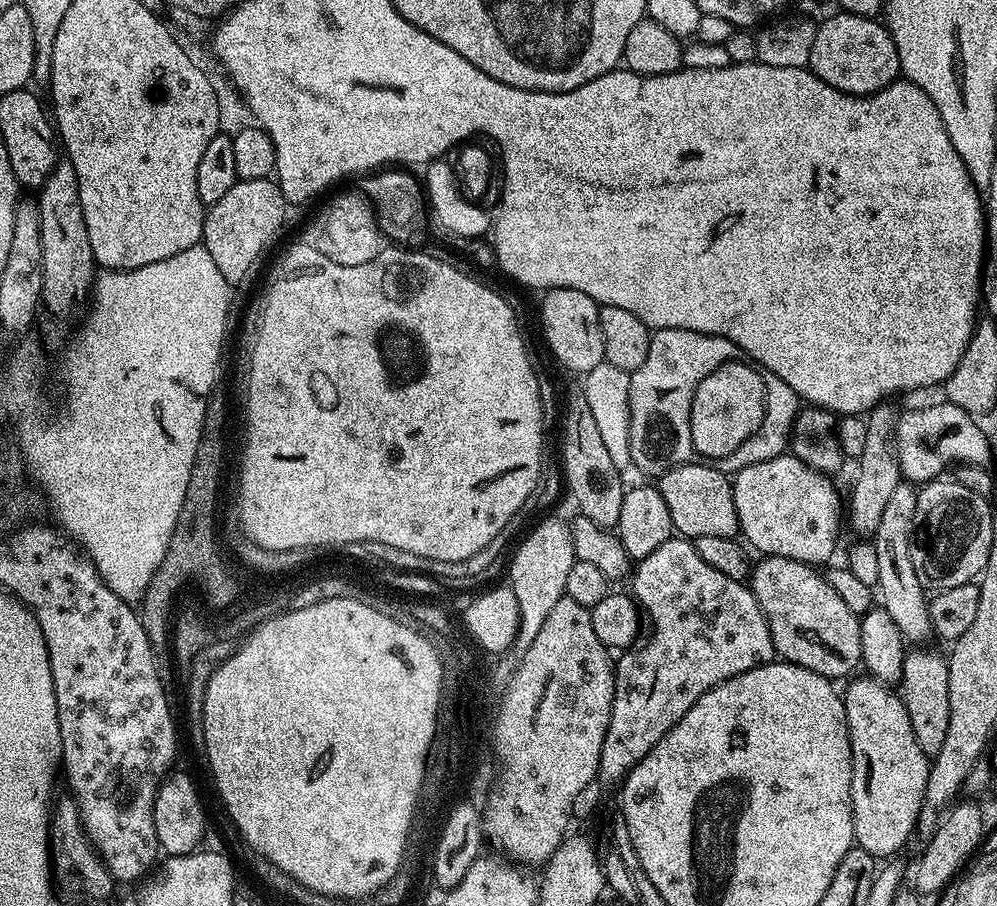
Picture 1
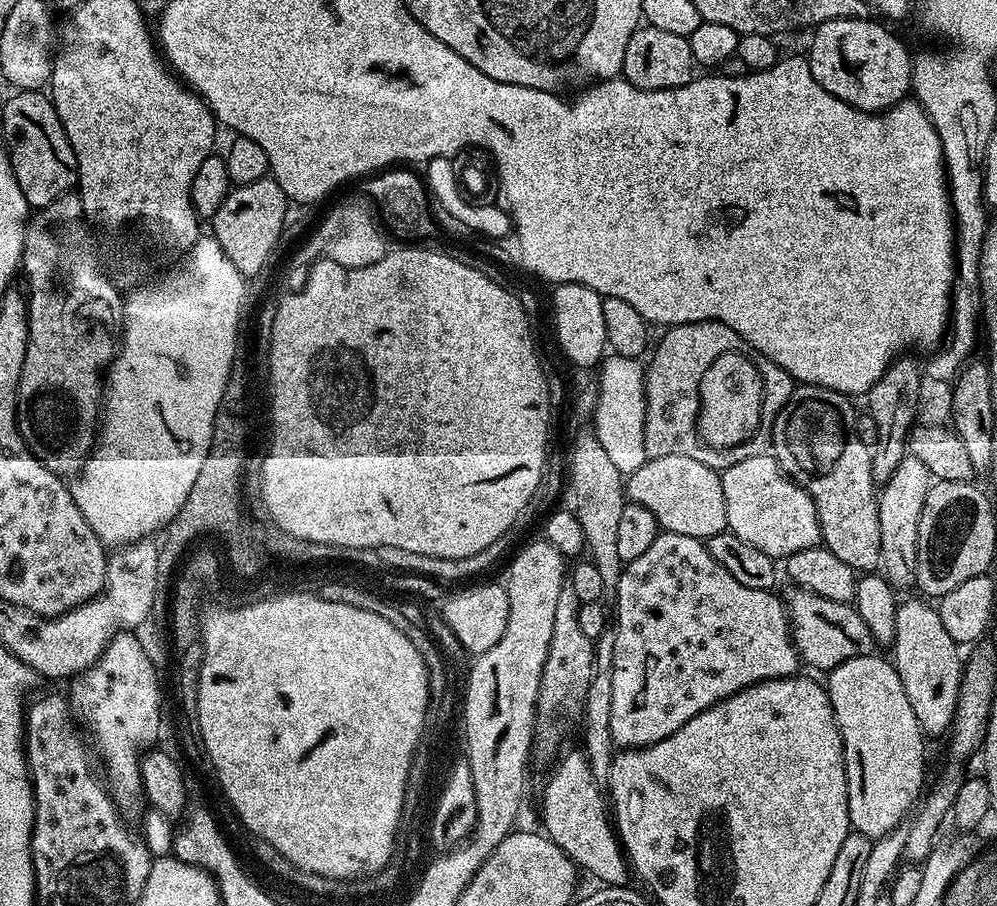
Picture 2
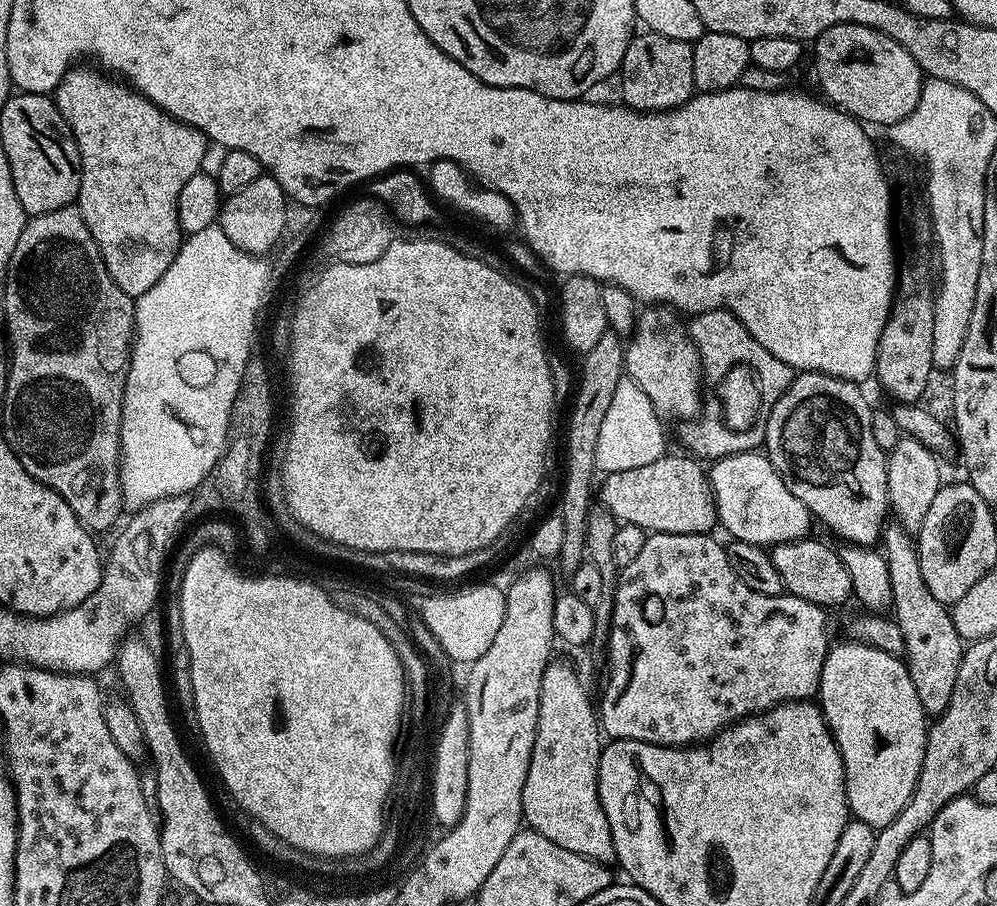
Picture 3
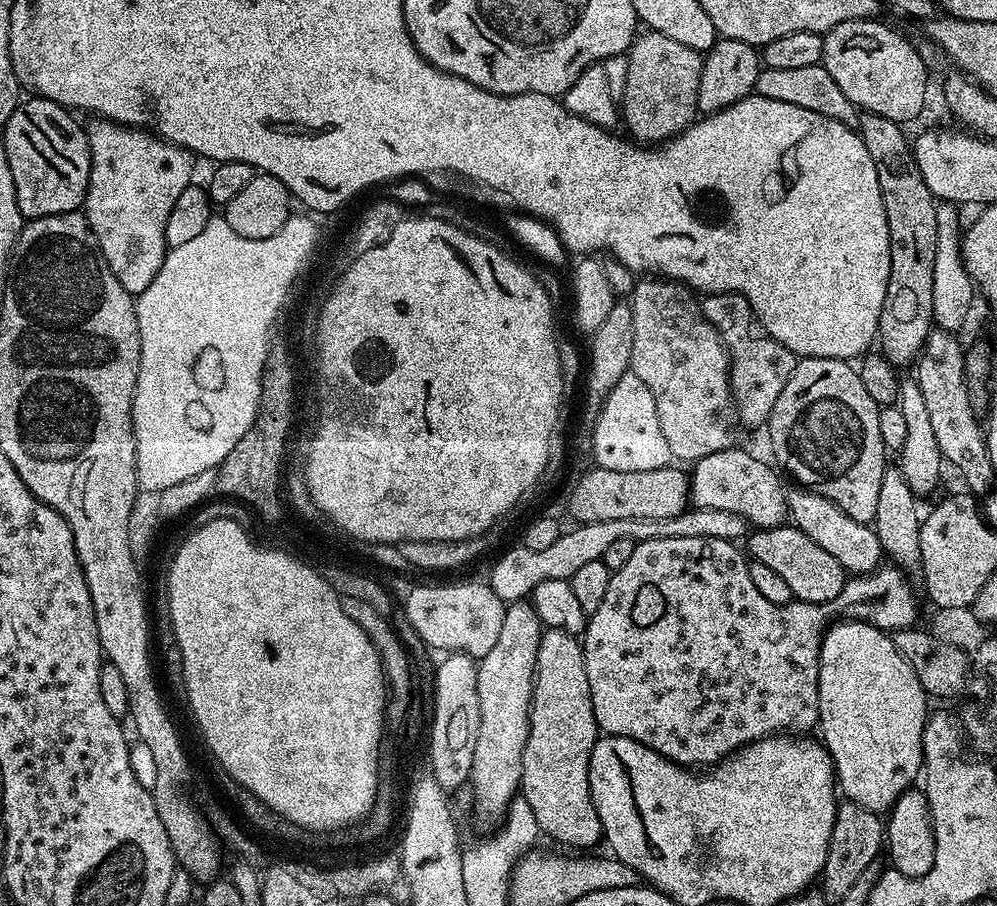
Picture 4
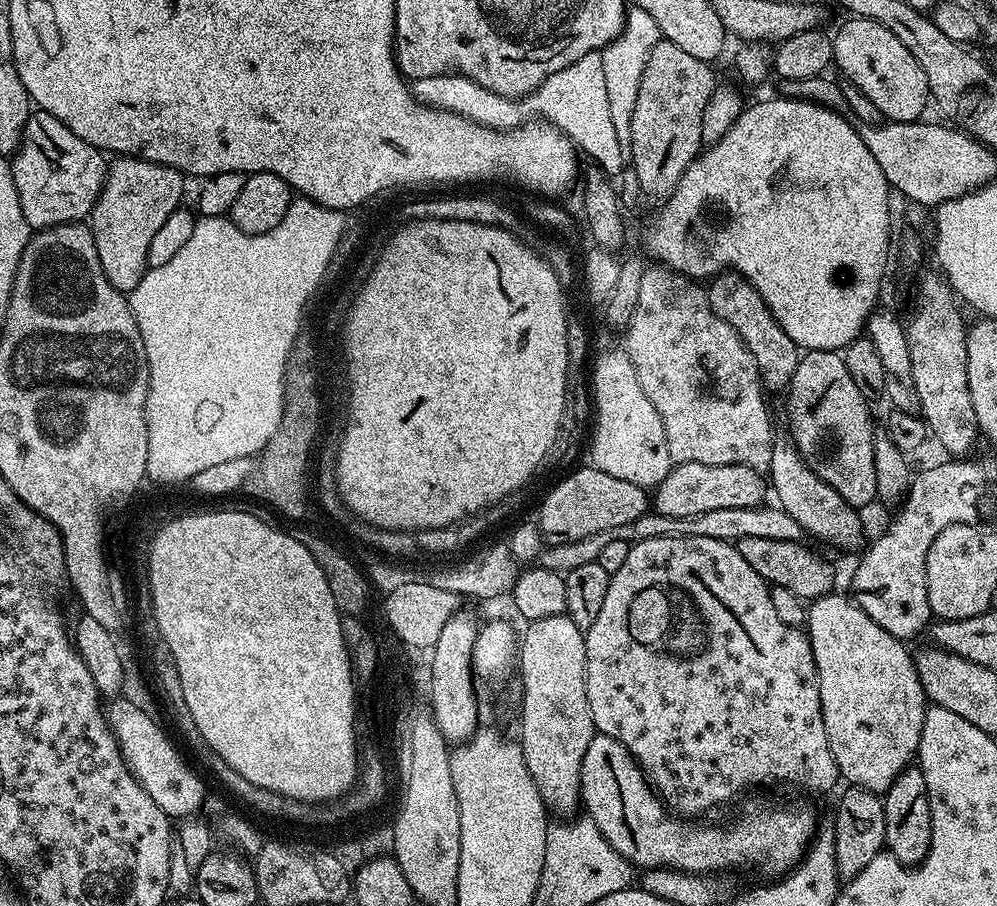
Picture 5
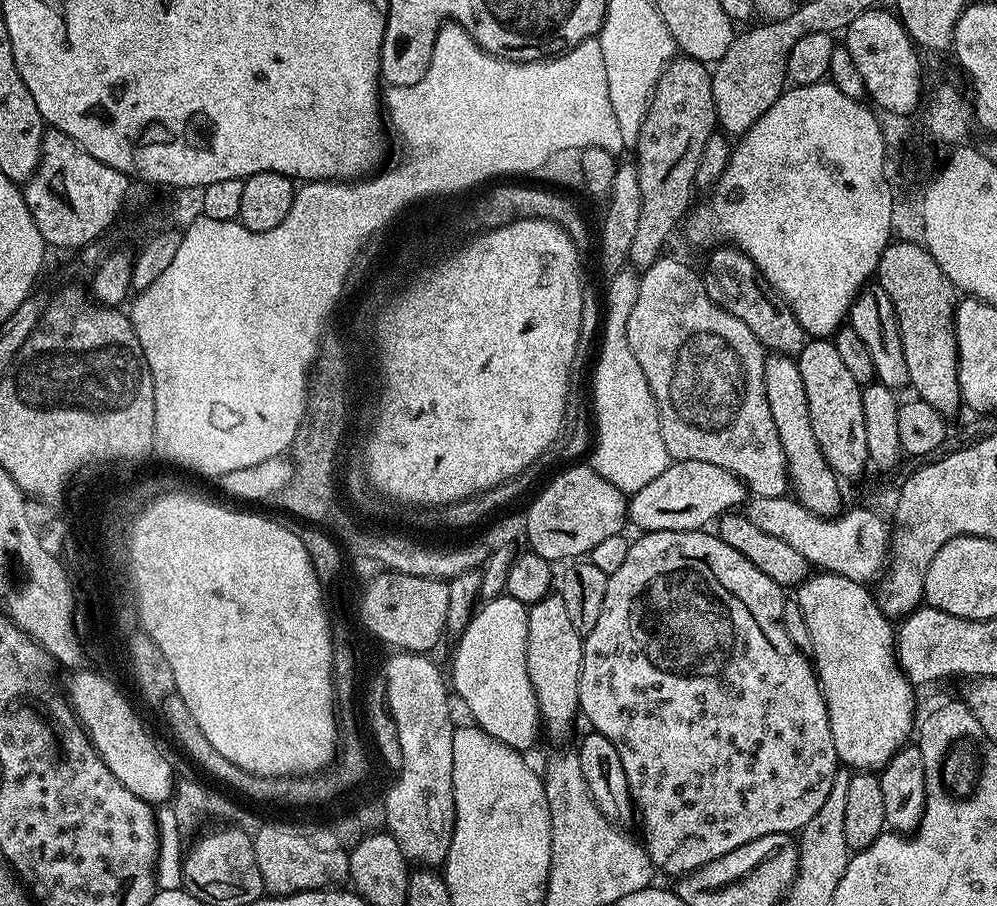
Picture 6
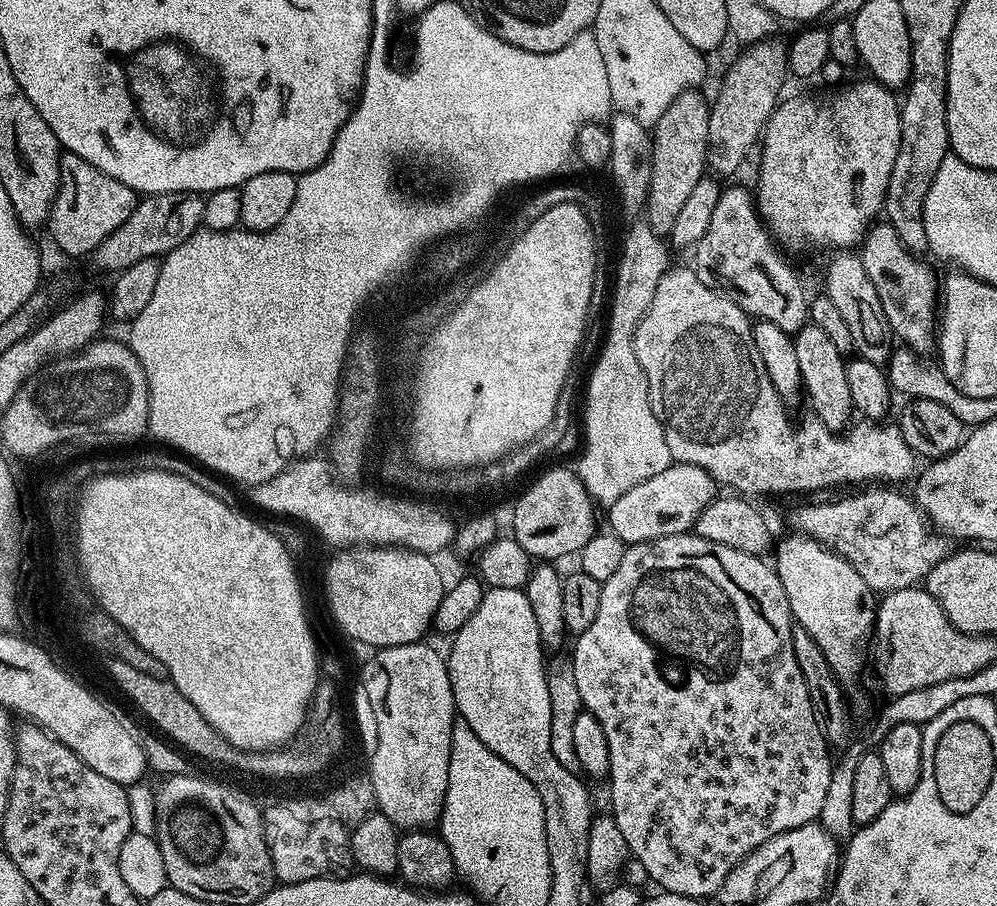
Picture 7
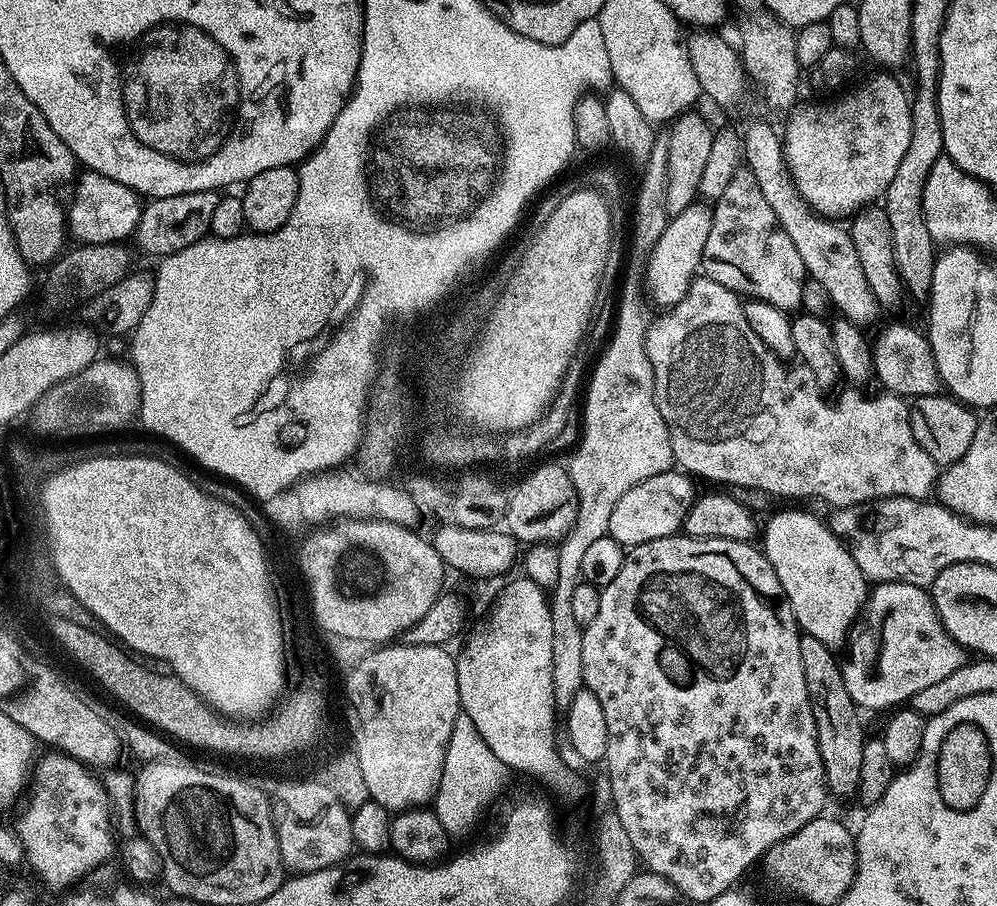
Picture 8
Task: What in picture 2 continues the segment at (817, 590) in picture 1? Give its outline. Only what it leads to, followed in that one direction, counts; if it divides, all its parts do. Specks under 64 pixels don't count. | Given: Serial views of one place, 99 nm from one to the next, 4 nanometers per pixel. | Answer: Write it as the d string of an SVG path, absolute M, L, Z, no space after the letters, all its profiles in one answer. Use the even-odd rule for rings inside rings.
M799 586L791 589L793 592L786 596L786 607L788 610L788 622L792 626L792 642L796 646L796 653L800 655L801 661L812 668L824 668L831 670L837 668L842 662L850 658L862 658L871 656L877 651L876 639L872 637L870 626L862 622L852 604L842 602L830 602L830 598L822 598L810 590Z

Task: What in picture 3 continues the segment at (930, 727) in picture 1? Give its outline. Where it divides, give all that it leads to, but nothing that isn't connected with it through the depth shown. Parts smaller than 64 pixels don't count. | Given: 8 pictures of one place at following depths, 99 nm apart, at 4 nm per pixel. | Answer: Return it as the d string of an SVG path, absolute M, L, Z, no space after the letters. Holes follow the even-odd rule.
M885 523L882 551L890 570L892 608L895 622L902 630L908 673L914 682L914 690L918 690L918 702L922 702L929 717L935 718L942 715L946 706L950 706L950 694L954 694L954 678L958 678L958 666L966 644L954 630L951 611L942 602L938 602L930 590L926 590L917 541L900 523Z

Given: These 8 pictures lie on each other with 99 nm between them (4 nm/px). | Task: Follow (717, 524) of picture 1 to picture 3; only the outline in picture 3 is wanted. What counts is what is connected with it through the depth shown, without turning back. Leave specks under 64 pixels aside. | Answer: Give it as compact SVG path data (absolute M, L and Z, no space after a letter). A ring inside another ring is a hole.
M665 454L658 458L658 462L650 462L647 466L607 473L604 481L598 484L598 500L604 503L601 504L603 511L615 517L620 524L633 524L649 534L665 532L702 536L711 533L718 521L708 472L699 459L683 455Z

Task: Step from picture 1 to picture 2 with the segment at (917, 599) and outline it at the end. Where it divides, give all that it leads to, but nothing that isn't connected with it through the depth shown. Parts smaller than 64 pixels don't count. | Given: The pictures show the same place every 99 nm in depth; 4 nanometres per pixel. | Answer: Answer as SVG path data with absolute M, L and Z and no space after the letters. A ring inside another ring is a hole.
M911 454L898 462L898 470L886 481L878 492L878 527L881 528L882 574L897 590L912 588L916 582L918 566L918 522L922 518L922 506L926 506L926 494L930 494L933 476L925 463Z

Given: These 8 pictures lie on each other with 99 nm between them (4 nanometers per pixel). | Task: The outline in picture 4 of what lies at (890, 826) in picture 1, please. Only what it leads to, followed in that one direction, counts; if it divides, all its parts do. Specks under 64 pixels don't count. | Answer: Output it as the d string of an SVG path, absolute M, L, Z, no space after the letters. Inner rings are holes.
M845 619L833 623L825 631L820 647L818 732L821 732L824 747L832 755L836 782L847 803L884 814L896 805L901 794L917 783L924 766L924 723L930 715L928 703L930 697L921 686L920 678L914 674L906 658L898 654L889 633L863 624L861 620Z

